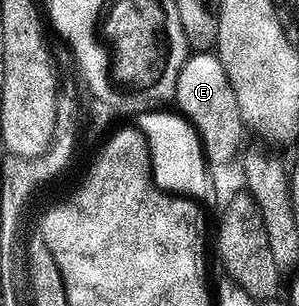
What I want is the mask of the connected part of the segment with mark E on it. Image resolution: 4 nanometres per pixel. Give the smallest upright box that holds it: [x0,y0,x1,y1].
[173,53,244,169]

